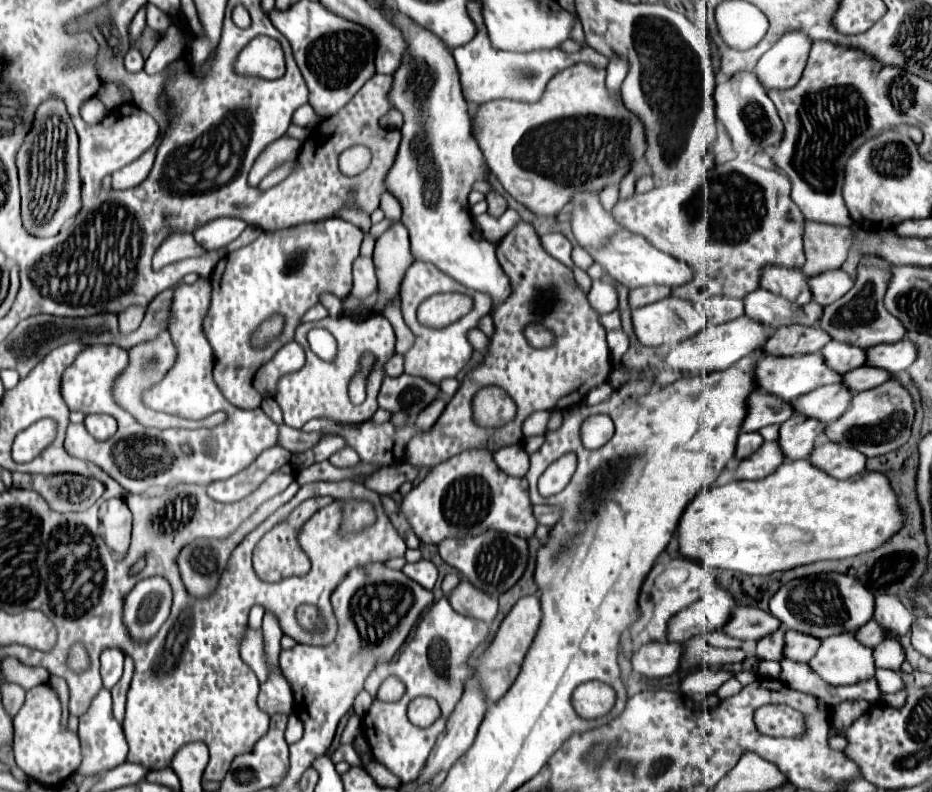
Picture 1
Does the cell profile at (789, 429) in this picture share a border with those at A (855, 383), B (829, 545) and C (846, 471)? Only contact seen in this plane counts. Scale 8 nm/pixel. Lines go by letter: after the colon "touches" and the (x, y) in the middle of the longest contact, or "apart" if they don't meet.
A: apart
B: touches (796, 459)
C: touches (814, 444)

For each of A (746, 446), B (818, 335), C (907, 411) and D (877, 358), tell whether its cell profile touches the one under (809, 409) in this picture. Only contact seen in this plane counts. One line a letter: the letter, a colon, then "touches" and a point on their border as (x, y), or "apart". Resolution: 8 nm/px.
A: apart
B: apart
C: touches (843, 413)
D: apart

